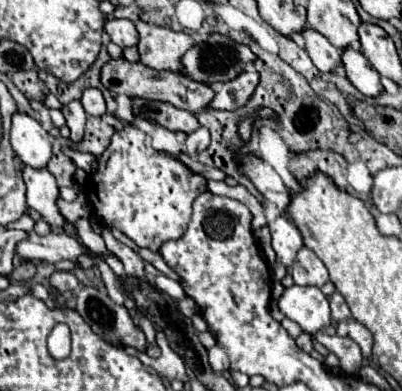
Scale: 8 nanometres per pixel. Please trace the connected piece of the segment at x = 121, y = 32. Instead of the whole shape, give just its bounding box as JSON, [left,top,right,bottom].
[105,18,139,48]

